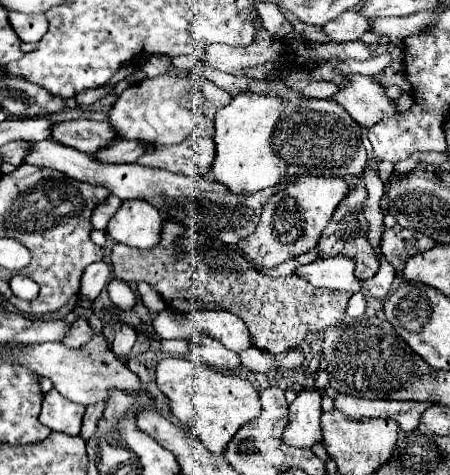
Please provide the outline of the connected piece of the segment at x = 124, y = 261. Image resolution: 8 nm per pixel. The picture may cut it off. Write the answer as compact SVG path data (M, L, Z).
M173 221L163 227L163 241L155 245L155 249L139 251L117 243L111 261L119 279L127 283L149 283L165 303L177 311L223 309L239 315L251 331L253 345L271 355L281 355L299 347L311 331L325 331L327 327L339 325L351 297L349 291L315 289L295 275L281 279L267 277L235 249L211 237L189 233L189 229Z

